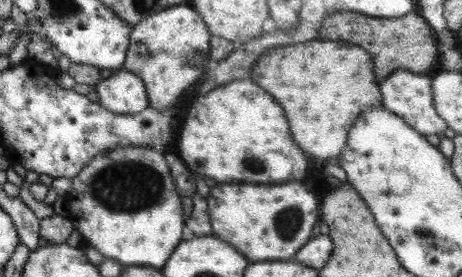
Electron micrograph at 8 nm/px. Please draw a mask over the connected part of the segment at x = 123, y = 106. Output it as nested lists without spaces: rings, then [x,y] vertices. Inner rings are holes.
[[[125,70],[100,81],[95,88],[99,106],[117,115],[138,114],[148,108],[145,85],[138,76]]]

